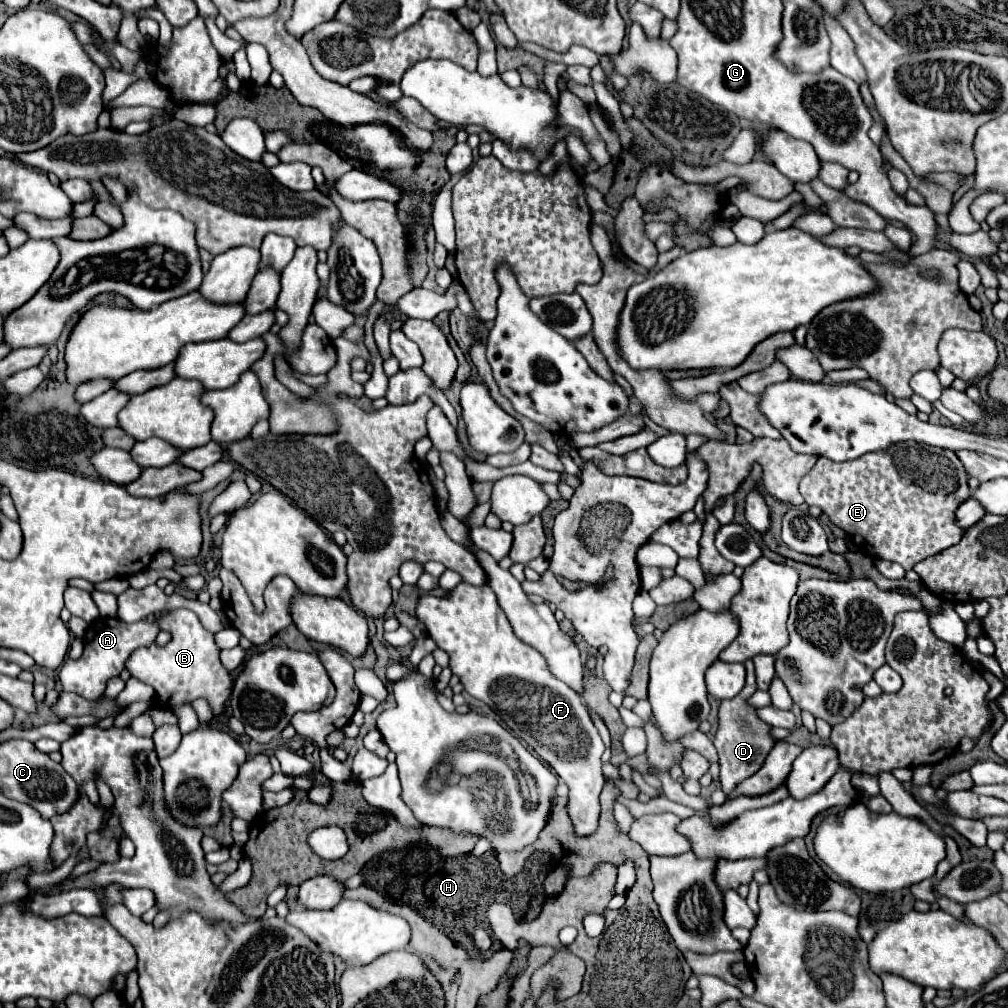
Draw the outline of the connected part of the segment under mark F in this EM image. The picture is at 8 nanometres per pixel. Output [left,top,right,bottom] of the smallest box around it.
[415,582,605,838]

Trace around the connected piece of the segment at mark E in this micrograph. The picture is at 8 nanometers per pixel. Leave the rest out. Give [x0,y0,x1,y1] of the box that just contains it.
[799,444,971,570]

